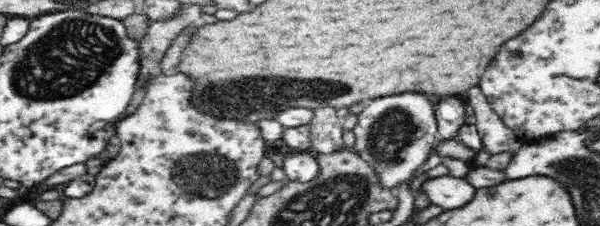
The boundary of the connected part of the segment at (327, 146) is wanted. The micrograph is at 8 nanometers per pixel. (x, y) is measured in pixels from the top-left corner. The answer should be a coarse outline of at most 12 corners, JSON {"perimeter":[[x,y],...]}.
{"perimeter":[[334,108],[315,111],[310,151],[330,154],[345,149],[343,121]]}

